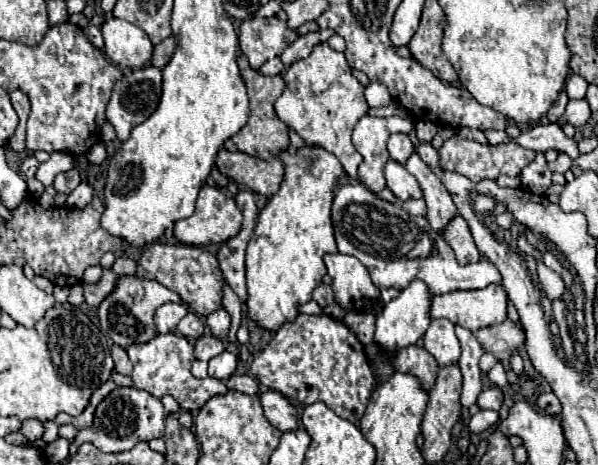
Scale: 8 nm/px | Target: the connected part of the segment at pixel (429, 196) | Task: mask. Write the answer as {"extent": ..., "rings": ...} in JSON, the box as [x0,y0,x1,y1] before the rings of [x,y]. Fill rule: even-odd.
{"extent":[405,152,457,232],"rings":[[[417,152],[411,154],[405,168],[417,178],[417,182],[423,190],[423,198],[427,202],[427,216],[425,218],[429,220],[433,230],[441,232],[445,228],[445,224],[457,214],[455,204],[451,200],[451,194],[445,190],[441,180],[431,172],[431,168],[419,158]]]}

